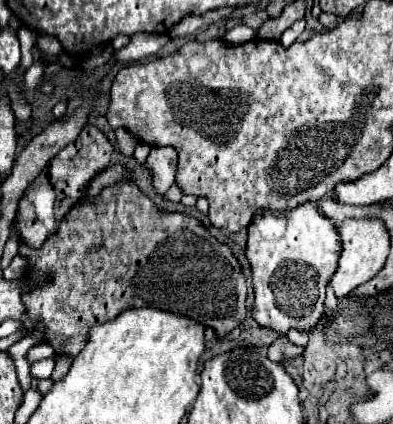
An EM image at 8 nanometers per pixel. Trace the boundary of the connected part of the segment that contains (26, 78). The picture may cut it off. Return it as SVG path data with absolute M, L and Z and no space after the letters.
M34 63L23 76L24 89L34 89L34 87L40 87L42 83L42 71L44 71L44 65L42 63Z

